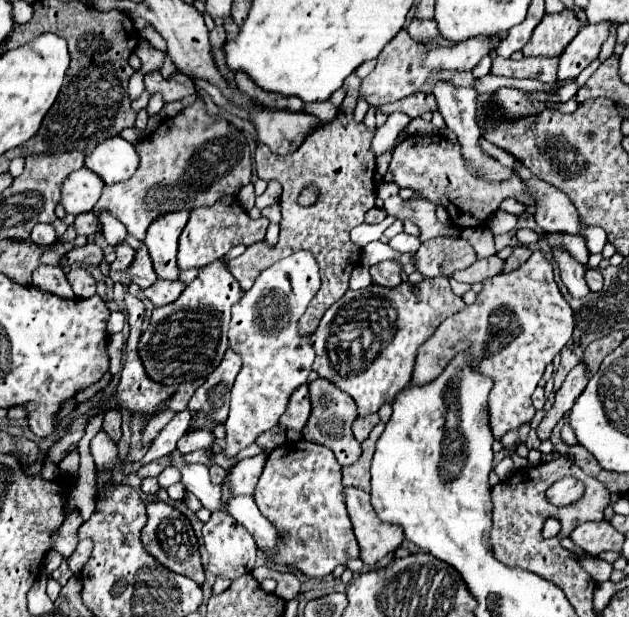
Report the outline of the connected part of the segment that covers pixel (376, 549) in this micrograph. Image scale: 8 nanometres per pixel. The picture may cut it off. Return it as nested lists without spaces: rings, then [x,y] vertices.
[[[344,487],[344,499],[362,551],[362,561],[366,565],[378,563],[382,557],[400,547],[404,539],[402,527],[378,519],[366,491],[358,487]]]

